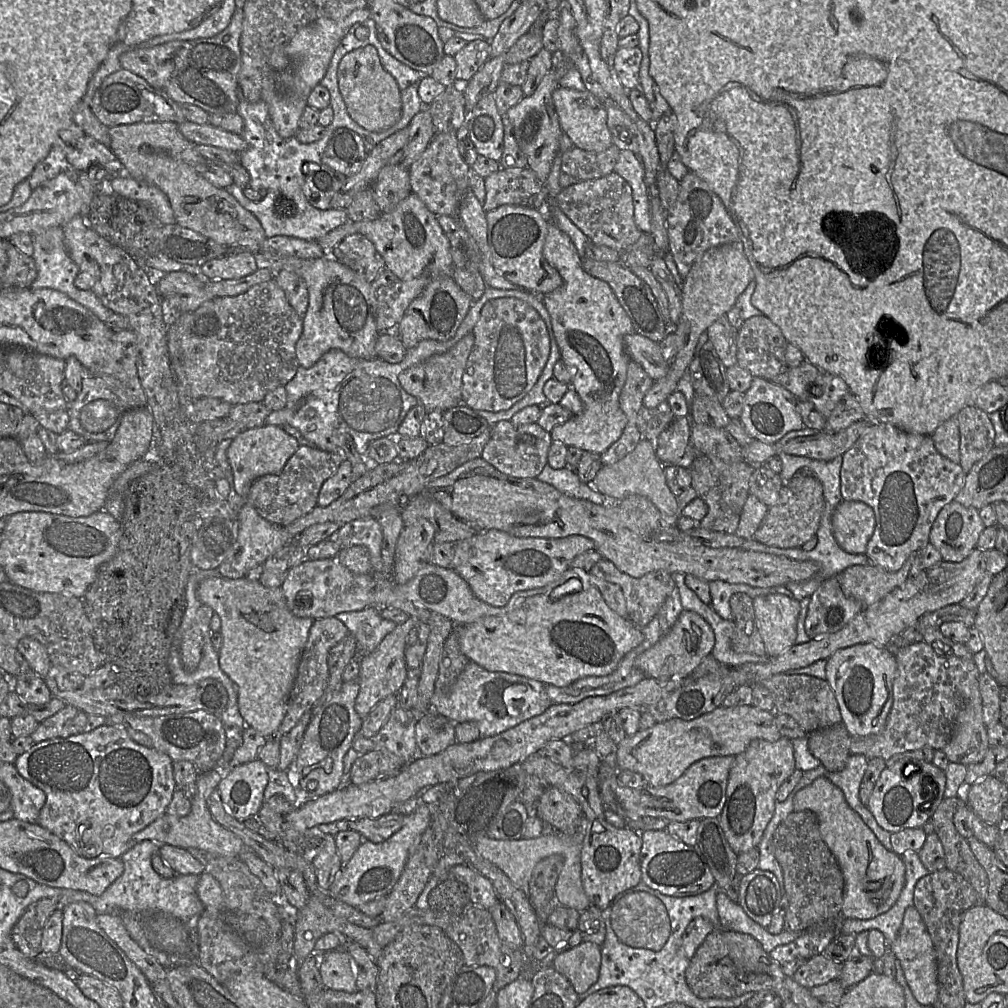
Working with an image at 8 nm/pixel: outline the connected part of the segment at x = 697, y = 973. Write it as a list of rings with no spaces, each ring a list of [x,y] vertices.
[[[714,929],[709,933],[690,958],[685,978],[692,992],[703,999],[733,998],[749,992],[759,992],[771,988],[784,988],[785,995],[791,1000],[788,990],[784,987],[787,976],[782,971],[782,965],[774,961],[765,952],[761,944],[752,936],[730,929]]]

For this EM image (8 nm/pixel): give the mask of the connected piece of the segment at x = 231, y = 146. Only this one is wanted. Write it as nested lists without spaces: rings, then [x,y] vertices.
[[[186,120],[178,124],[178,129],[186,139],[196,144],[211,145],[237,153],[248,147],[240,134],[220,129],[210,123],[197,124]]]

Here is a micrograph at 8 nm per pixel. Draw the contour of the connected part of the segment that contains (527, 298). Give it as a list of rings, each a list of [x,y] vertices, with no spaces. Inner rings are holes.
[[[487,287],[483,295],[472,302],[464,320],[451,338],[444,341],[422,340],[416,346],[408,349],[405,357],[399,363],[389,363],[379,357],[374,359],[354,358],[341,350],[333,349],[326,352],[312,367],[303,368],[299,366],[294,378],[285,385],[287,391],[286,407],[294,410],[294,415],[290,424],[283,425],[283,429],[294,436],[301,446],[316,447],[343,456],[344,441],[353,440],[356,451],[368,461],[369,444],[382,437],[395,437],[396,439],[398,428],[406,414],[419,403],[416,397],[402,388],[398,380],[399,373],[432,355],[444,353],[452,348],[460,339],[472,332],[485,303],[491,299],[502,297],[520,299],[539,313],[546,323],[550,336],[550,355],[536,384],[520,401],[507,410],[499,412],[480,410],[476,412],[493,426],[500,420],[510,420],[515,413],[527,406],[545,405],[548,403],[548,399],[543,392],[543,387],[547,380],[553,377],[554,365],[558,360],[561,360],[560,350],[552,331],[550,315],[539,295],[523,289]]]

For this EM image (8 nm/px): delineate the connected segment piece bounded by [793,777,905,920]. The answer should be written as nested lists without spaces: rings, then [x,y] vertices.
[[[818,777],[795,794],[793,808],[793,812],[811,811],[818,818],[821,837],[834,855],[843,876],[842,918],[868,920],[888,911],[897,901],[904,886],[904,863],[900,856],[891,850],[886,850],[879,843],[860,816],[850,808],[842,790],[826,777]]]

